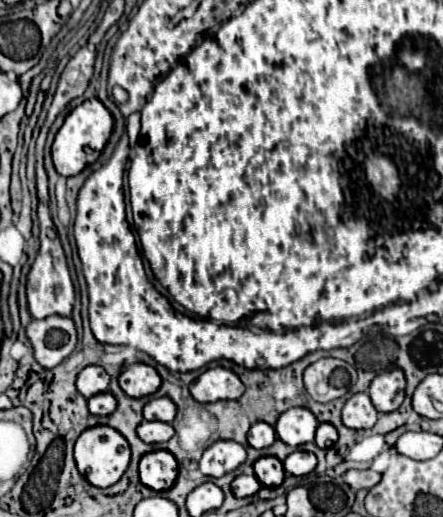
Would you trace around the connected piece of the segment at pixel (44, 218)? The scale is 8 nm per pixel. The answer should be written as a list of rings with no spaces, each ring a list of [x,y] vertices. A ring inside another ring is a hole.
[[[38,155],[36,161],[36,189],[38,189],[38,199],[40,203],[37,208],[37,215],[40,221],[40,249],[38,255],[32,263],[32,269],[28,273],[28,285],[26,285],[26,295],[28,295],[28,309],[30,315],[34,319],[46,319],[50,315],[60,315],[60,317],[70,317],[72,313],[72,305],[74,305],[74,287],[70,281],[70,273],[68,273],[68,265],[66,265],[66,257],[60,245],[60,239],[56,239],[56,235],[48,233],[50,229],[54,229],[52,219],[48,207],[48,177],[44,171],[44,159],[42,155]]]

